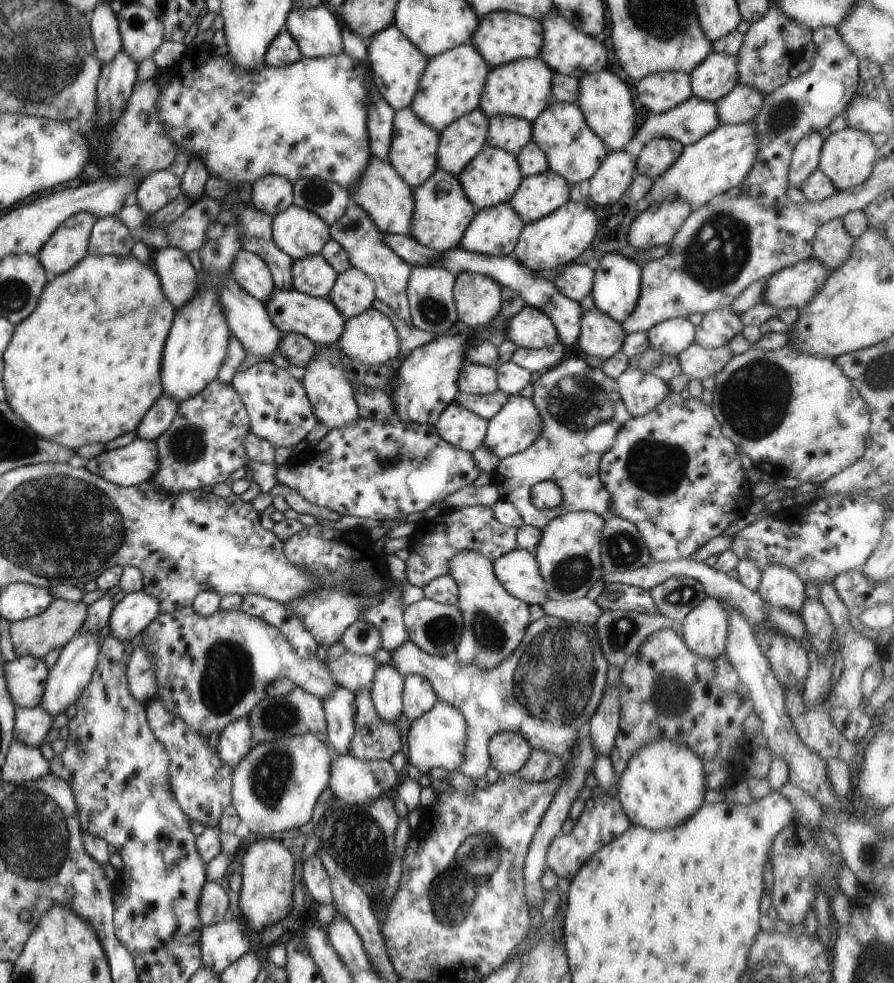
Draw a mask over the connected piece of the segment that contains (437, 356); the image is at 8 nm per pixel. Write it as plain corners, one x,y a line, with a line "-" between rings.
456,333
443,334
408,352
390,380
393,387
390,399
396,415
394,419
431,426
437,422
441,411
458,393
457,373
465,361
464,350
471,337
473,336

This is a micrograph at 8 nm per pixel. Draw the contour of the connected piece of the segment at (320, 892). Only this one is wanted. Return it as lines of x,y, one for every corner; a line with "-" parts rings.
315,852
302,861
302,884
311,895
313,904
333,904
328,874

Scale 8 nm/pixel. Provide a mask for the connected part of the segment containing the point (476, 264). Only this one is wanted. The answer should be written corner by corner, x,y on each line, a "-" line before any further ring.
453,247
452,249
444,251
442,257
435,265
449,271
453,276
456,276
457,273
467,271
492,278
501,286
506,286
519,294
525,305
535,307
541,312
544,312
553,323
558,341
563,346
568,347
577,340
582,315
579,302
575,302
563,296
563,294
557,290
557,287
546,277
534,277
522,264
513,258
512,255
487,256
470,253
459,247

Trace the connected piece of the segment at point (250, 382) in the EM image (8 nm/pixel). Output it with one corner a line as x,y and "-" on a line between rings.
261,361
243,372
236,372
230,384
246,408
250,432
267,440
274,447
293,447
303,440
316,424
315,415
301,381
289,375
285,369
273,365
271,361

